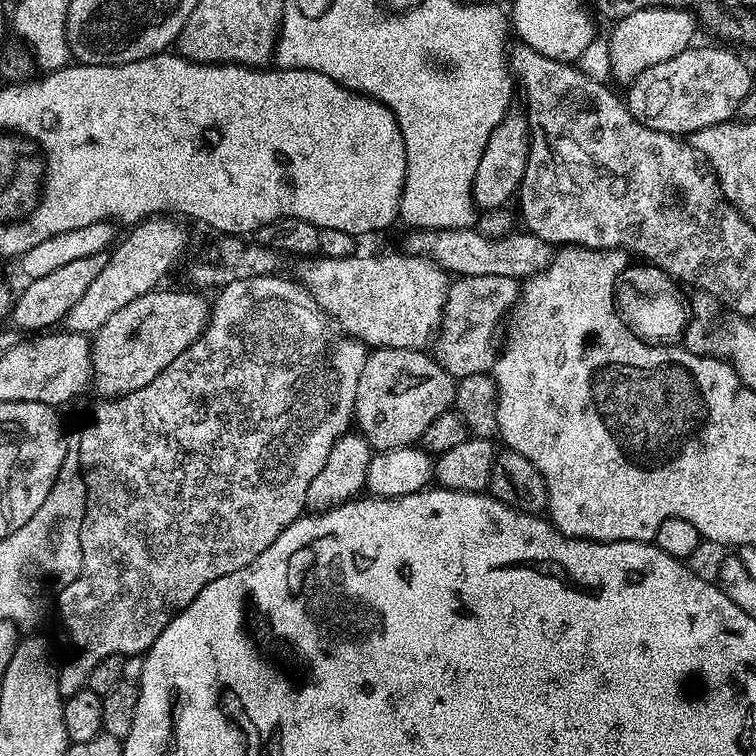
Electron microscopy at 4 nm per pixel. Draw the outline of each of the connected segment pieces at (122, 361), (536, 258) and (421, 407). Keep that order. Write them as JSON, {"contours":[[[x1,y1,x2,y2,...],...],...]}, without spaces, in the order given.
{"contours":[[[153,290,142,294,142,298,134,298,134,302,122,306,122,310,117,310,115,314,107,320,106,326,102,326,91,337,90,351,92,353,92,383,91,387,96,388,97,397,111,398,113,396,125,396,134,390,142,390,142,386,147,386,150,382,154,382,154,378,158,378,158,374,162,374,162,370,166,370,166,366,170,366,170,362,174,362,174,358,178,358,178,354,182,354,187,350,194,341,204,333,204,328,208,325,208,318,210,315,210,304,206,299,203,300,201,293,196,290,192,292,164,292,165,290]],[[475,227,412,230,407,233,409,236,405,238,402,248,410,256,425,256,456,278,497,276,514,278,518,282,541,272,554,255,553,245,527,230,512,232,509,236,483,236,476,231]],[[373,348,368,353,358,378,358,394,354,424,360,435,368,439,373,450,407,448,419,441,420,435,438,418,438,414,453,407,457,381,427,351,415,348]]]}

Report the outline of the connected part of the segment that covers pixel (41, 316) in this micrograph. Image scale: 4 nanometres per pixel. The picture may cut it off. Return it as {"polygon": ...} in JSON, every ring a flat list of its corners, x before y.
{"polygon":[[103,252,90,254,90,258,78,258,66,266,58,266,58,270,46,274,46,278,28,280,25,288,18,292,12,305,11,327,21,333,24,331,24,334,38,334,59,325,70,310,70,306,74,306,74,302,78,302,78,298,86,294,90,282,94,282,94,278,102,274,102,266,106,266,107,261,108,256]]}

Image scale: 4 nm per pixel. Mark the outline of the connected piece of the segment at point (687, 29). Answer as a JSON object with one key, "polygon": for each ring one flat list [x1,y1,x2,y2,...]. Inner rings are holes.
{"polygon":[[647,8,615,21,611,27,612,33,606,36,606,64,608,68,612,67,613,78,628,86,650,66,666,62,693,47,698,21,688,8]]}

